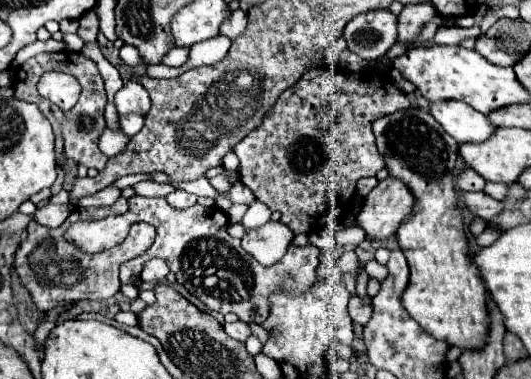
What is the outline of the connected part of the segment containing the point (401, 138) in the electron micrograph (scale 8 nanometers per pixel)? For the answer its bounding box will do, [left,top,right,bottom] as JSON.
[373,108,489,350]

